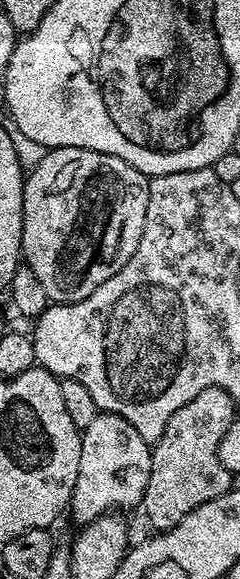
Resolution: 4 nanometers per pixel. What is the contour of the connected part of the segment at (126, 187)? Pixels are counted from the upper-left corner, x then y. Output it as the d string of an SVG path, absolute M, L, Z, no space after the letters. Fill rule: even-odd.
M82 147L47 150L38 167L25 176L20 251L23 264L42 282L49 302L78 303L130 263L146 227L148 183L149 178L130 163Z

